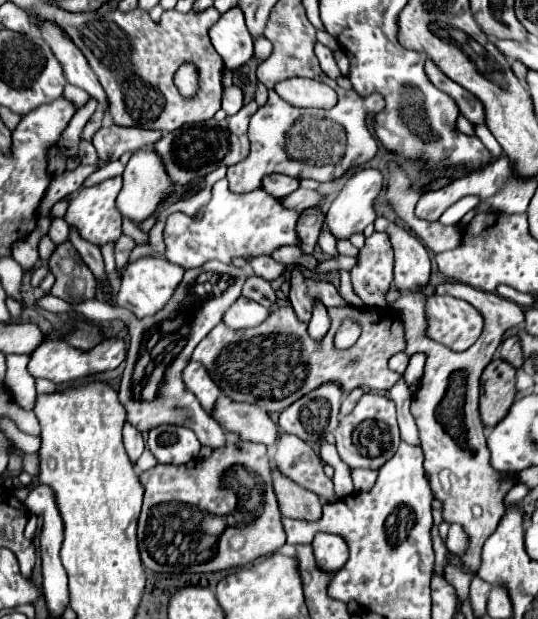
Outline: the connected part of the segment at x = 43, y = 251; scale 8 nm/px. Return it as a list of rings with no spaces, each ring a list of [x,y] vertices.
[[[43,237],[41,243],[38,245],[40,259],[44,261],[44,264],[47,263],[48,259],[52,255],[56,248],[56,245],[49,239],[49,237]]]

